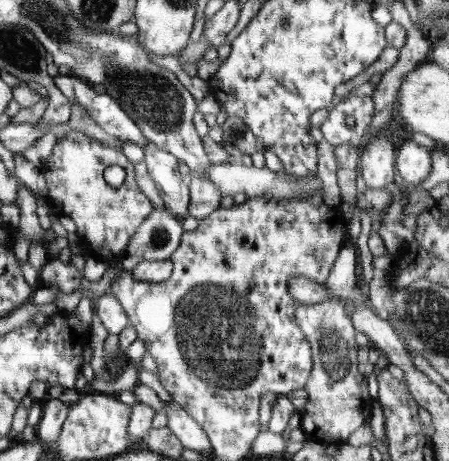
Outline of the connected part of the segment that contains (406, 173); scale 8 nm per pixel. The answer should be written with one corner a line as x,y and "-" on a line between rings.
404,138
396,157
396,169
405,183
414,185
415,188
421,187
431,168
431,153
427,148
412,139

